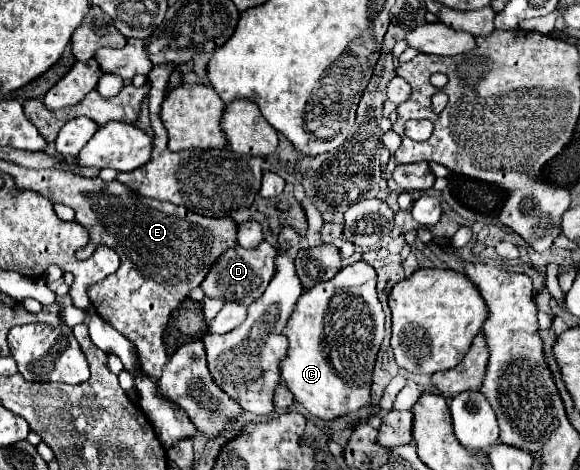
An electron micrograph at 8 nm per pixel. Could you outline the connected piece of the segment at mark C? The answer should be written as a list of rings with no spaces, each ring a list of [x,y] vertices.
[[[359,260],[335,274],[333,280],[305,290],[285,328],[289,352],[281,376],[295,400],[321,420],[335,420],[371,404],[371,376],[385,336],[385,312],[377,298],[377,274]]]

